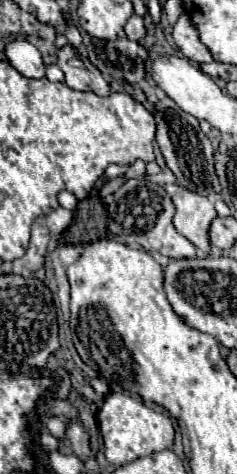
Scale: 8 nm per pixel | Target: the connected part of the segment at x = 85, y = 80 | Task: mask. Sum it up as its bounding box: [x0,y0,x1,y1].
[58,45,110,95]

